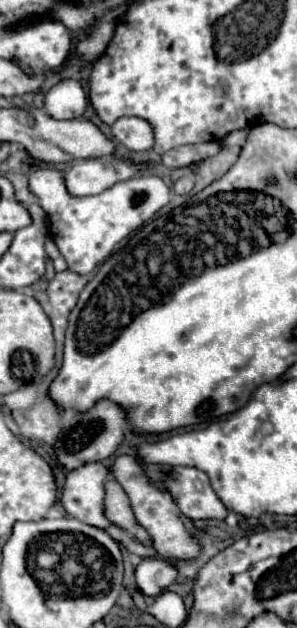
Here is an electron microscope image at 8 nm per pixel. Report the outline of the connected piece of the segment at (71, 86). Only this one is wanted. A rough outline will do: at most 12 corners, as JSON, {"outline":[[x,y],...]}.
{"outline":[[65,78],[45,92],[43,110],[55,120],[79,118],[87,96]]}

